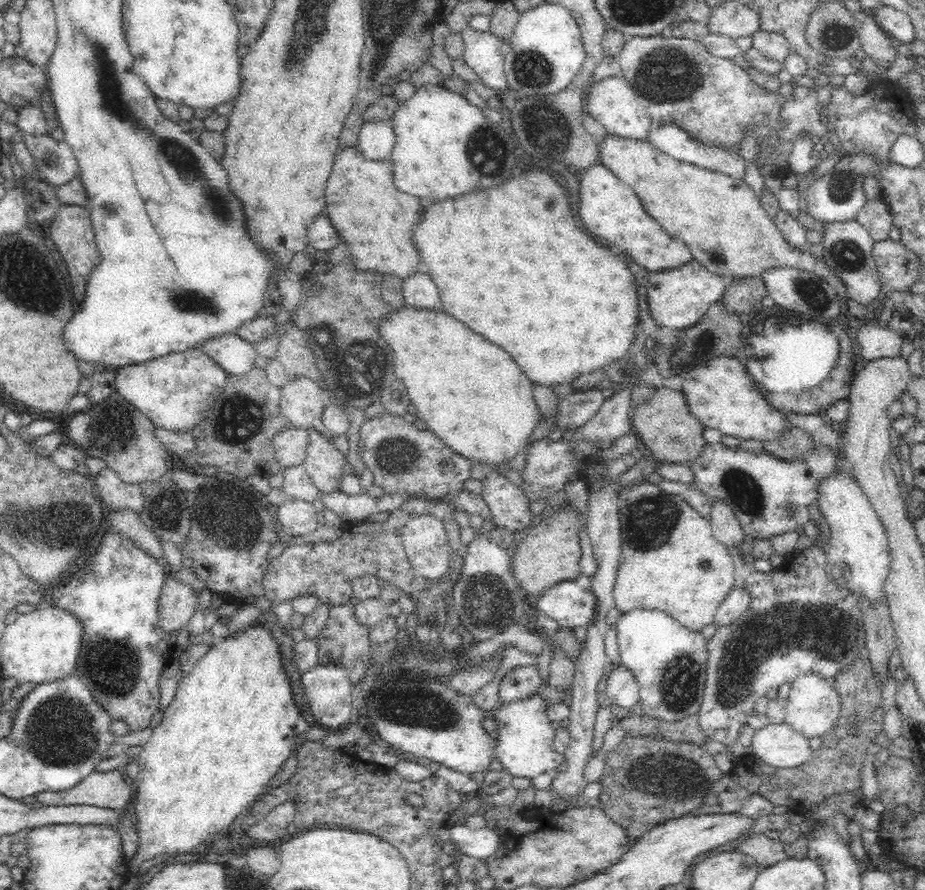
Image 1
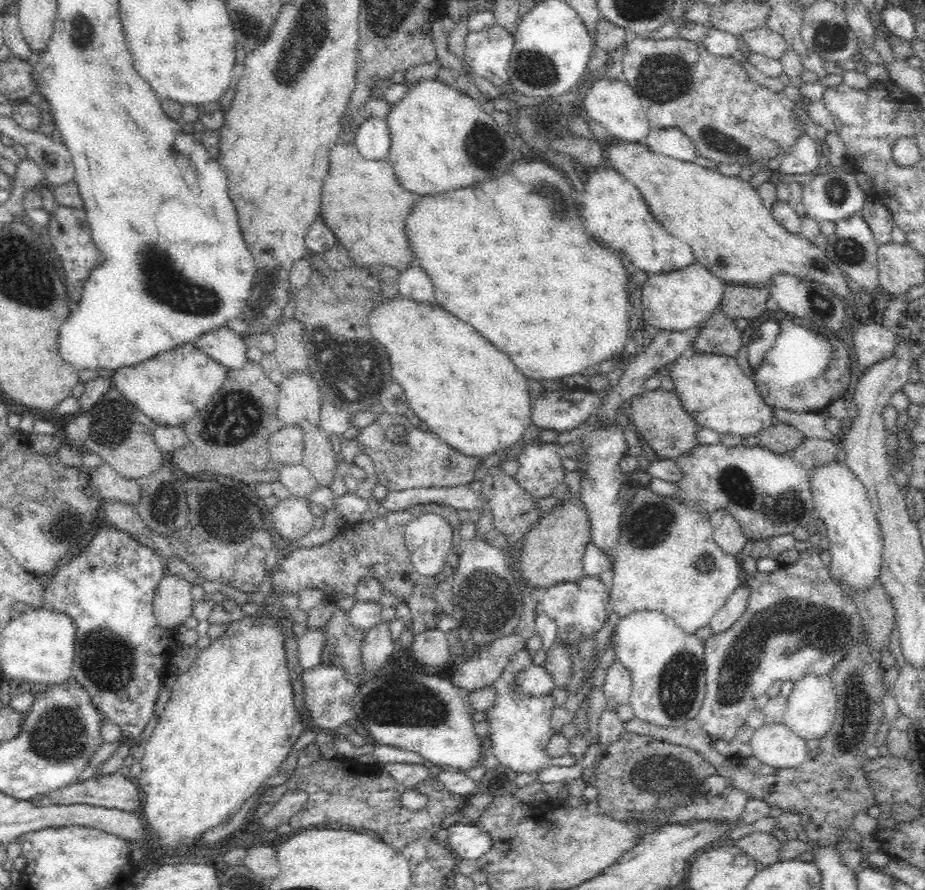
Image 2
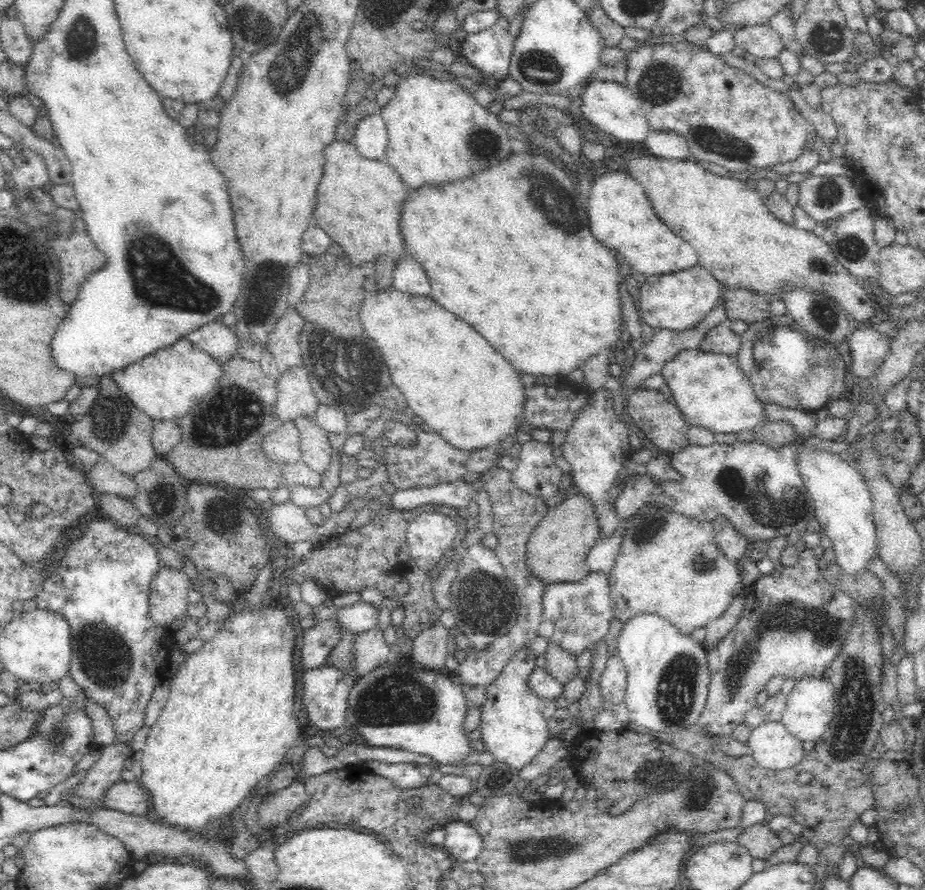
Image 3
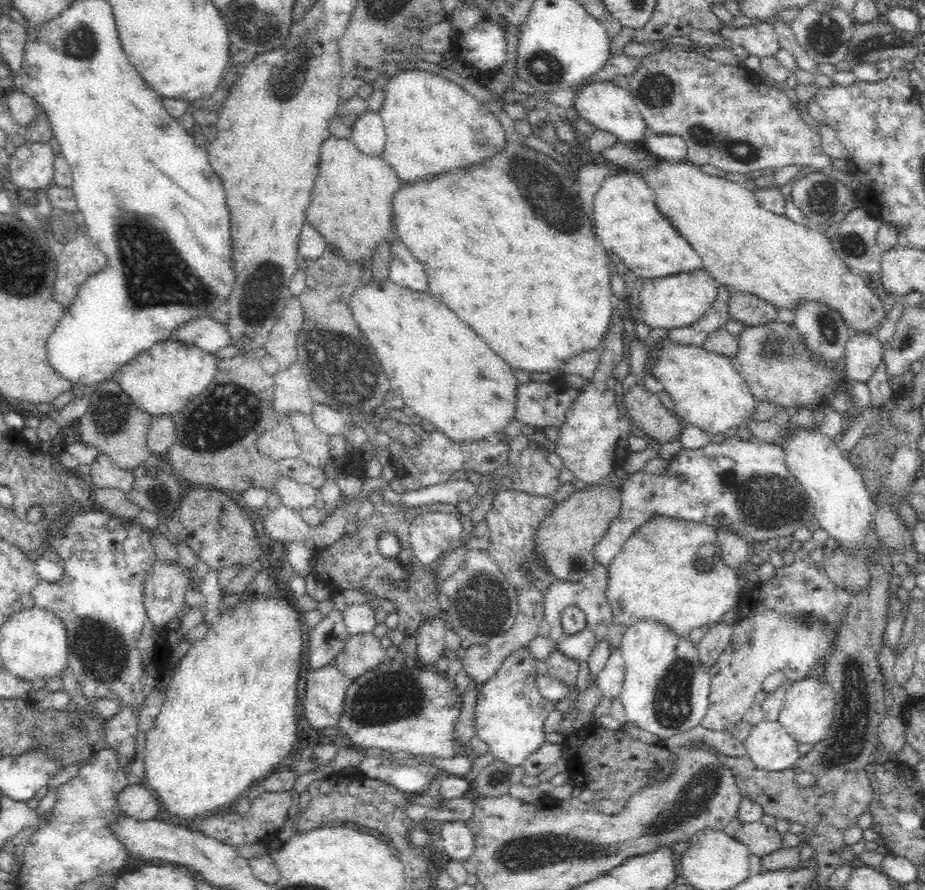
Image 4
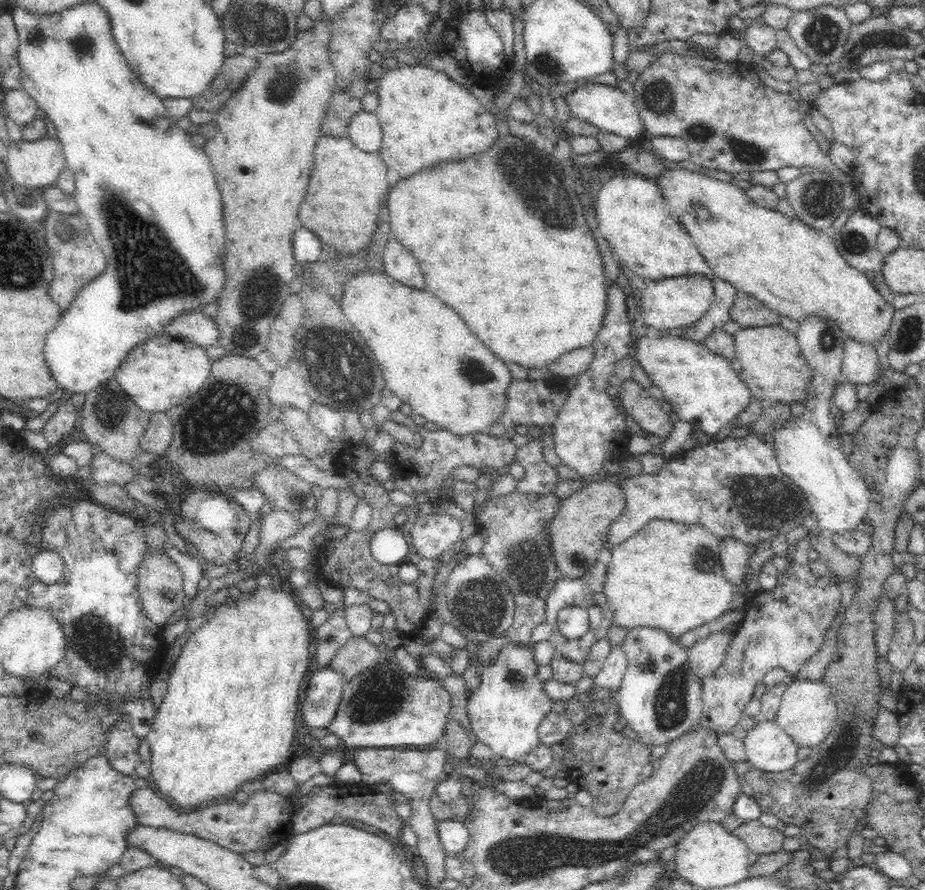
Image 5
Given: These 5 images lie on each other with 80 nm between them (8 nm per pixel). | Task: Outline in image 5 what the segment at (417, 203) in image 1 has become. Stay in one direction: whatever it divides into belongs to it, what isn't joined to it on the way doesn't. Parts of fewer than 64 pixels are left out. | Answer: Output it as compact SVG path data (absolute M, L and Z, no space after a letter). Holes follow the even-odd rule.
M324 133L316 140L314 156L312 156L312 172L308 180L308 188L300 202L298 210L298 224L306 230L311 230L324 245L330 245L338 253L344 255L358 252L369 243L375 229L375 222L379 216L385 214L381 210L382 202L387 198L388 181L387 166L382 161L379 152L363 152L350 140L350 137L335 136Z

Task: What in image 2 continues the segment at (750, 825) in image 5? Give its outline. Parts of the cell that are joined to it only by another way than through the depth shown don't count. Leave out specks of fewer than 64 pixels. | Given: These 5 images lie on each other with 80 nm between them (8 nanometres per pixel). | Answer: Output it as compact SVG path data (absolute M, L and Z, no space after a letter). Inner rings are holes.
M750 832L744 838L734 842L734 845L752 856L757 863L764 866L775 864L778 861L778 852L781 848L780 840L776 840L772 833Z

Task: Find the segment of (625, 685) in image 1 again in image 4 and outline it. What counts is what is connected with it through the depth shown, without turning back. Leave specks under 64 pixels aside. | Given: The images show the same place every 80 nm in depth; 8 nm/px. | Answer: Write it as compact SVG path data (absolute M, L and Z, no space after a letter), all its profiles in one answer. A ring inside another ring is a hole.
M612 647L604 668L592 683L600 688L604 697L608 697L618 704L618 696L621 693L624 677L625 660L622 656L622 652L618 647Z

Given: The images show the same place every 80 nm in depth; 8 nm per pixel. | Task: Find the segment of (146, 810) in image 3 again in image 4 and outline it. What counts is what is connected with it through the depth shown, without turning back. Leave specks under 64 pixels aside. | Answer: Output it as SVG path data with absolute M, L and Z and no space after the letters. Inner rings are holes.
M143 783L128 785L128 788L124 788L122 794L118 796L118 803L120 803L120 809L128 817L136 820L142 822L158 820L174 823L174 820L167 816L162 801L158 799L152 789L147 788Z

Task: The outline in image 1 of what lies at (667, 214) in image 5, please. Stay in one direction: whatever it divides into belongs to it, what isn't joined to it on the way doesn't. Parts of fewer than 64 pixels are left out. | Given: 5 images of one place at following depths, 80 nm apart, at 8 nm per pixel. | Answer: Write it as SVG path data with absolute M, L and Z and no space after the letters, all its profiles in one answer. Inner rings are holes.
M596 162L594 166L584 169L580 175L580 218L584 224L584 230L588 230L590 234L594 234L596 238L608 238L612 240L616 250L626 252L640 268L646 268L650 273L660 272L662 270L672 270L680 268L693 260L690 249L681 241L680 238L672 238L670 234L664 232L659 222L653 219L644 208L643 202L636 194L636 191L628 183L622 182L614 172L608 167Z

